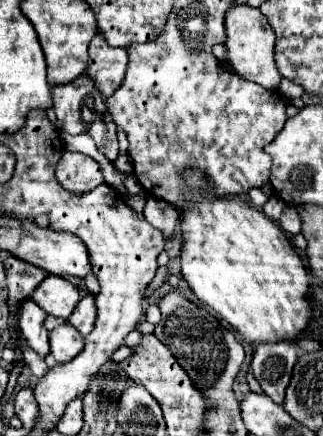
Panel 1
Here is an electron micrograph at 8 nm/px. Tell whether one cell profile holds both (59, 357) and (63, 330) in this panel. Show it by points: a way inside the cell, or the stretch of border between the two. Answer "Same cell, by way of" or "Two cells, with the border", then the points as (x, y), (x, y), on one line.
Same cell, by way of (58, 344)

